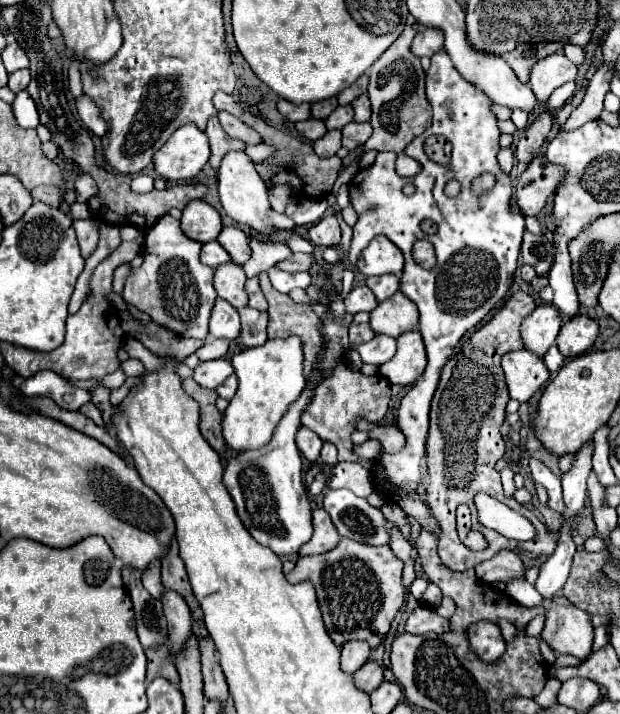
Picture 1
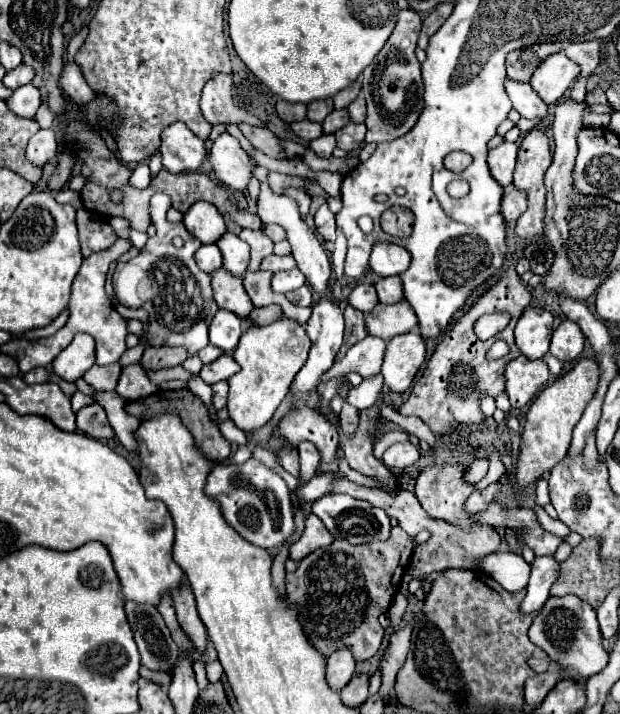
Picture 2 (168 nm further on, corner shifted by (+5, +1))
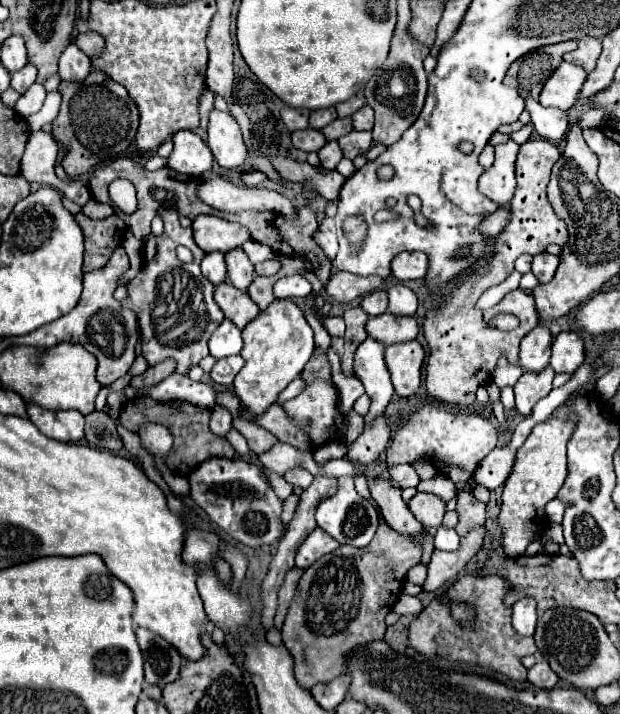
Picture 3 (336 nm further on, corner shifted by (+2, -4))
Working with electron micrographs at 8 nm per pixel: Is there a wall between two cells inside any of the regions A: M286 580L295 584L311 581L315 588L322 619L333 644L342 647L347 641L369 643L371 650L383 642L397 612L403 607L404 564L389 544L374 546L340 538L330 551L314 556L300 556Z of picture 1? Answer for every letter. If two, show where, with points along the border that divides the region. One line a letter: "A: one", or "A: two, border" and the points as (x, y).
A: one

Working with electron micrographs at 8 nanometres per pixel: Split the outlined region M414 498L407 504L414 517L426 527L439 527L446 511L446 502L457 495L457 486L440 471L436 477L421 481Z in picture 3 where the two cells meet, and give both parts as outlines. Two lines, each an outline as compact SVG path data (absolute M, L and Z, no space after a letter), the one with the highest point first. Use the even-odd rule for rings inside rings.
M442 471L430 480L420 480L416 489L417 491L439 495L439 497L447 502L457 495L457 486L449 477L443 474Z
M417 491L407 504L414 517L426 527L439 527L446 511L446 503L439 495Z

